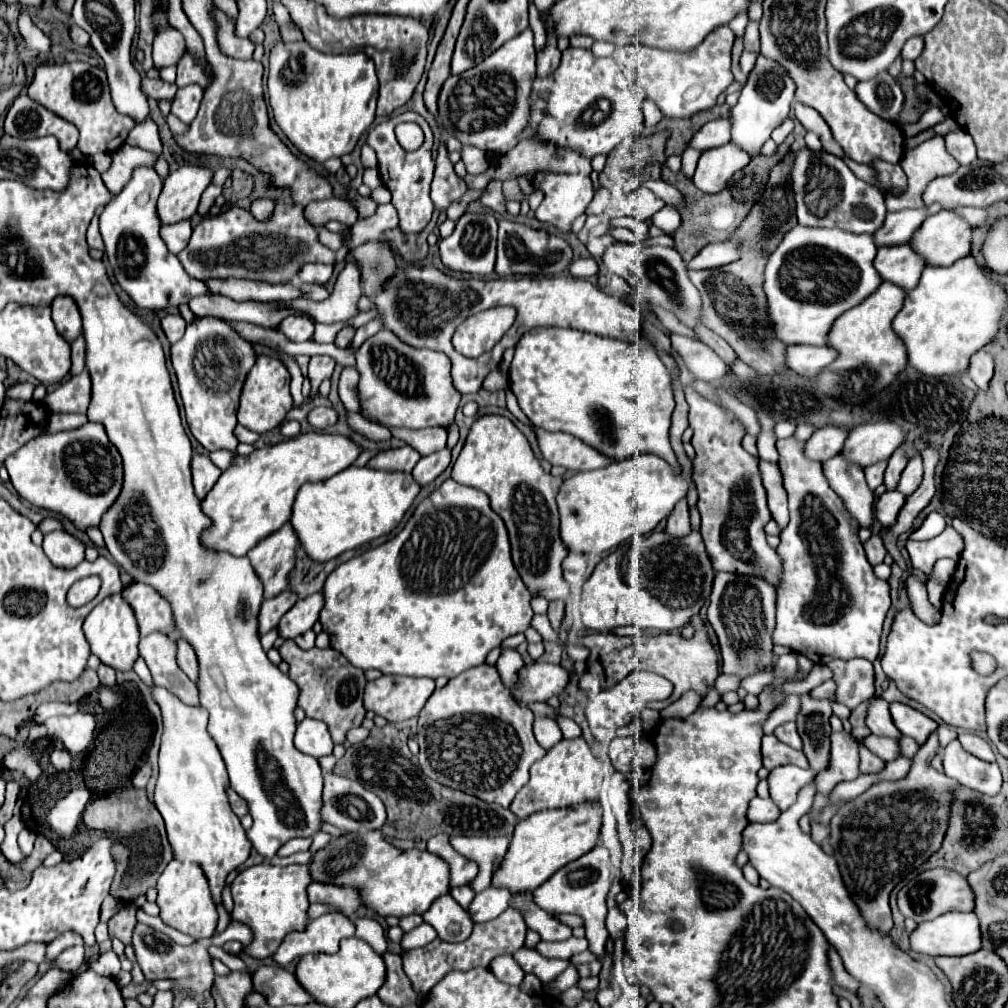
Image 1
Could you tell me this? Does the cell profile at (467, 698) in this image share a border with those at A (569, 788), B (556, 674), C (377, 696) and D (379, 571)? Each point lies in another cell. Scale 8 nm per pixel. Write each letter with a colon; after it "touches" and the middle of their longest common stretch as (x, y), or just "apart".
A: touches (528, 778)
B: touches (512, 697)
C: touches (425, 702)
D: touches (467, 669)

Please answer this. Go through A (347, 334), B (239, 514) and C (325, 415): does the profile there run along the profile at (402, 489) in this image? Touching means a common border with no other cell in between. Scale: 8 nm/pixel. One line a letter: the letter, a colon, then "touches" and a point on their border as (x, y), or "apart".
A: apart
B: touches (313, 482)
C: apart

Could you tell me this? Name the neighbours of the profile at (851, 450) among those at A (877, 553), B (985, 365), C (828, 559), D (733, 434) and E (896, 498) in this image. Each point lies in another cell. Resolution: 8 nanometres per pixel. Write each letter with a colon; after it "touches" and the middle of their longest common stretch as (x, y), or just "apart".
A: apart
B: apart
C: apart
D: apart
E: apart

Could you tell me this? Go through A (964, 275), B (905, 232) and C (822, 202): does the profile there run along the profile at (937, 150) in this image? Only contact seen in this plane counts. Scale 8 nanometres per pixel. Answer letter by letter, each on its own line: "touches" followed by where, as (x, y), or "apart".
A: apart
B: touches (905, 209)
C: touches (884, 202)

